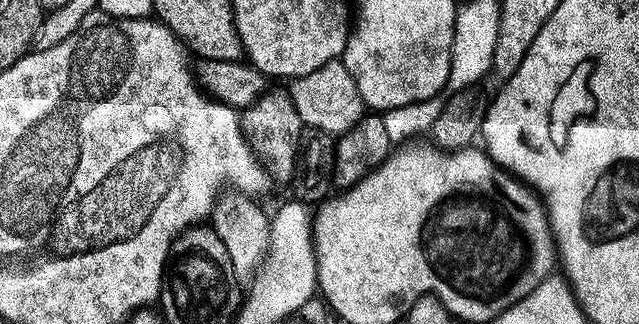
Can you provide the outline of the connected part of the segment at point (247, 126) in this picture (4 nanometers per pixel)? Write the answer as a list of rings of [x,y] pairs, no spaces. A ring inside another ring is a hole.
[[[287,90],[265,91],[262,97],[258,97],[258,101],[243,108],[242,122],[244,135],[248,138],[253,153],[260,159],[260,164],[268,170],[268,174],[277,184],[291,184],[296,178],[302,150],[302,136],[306,131],[304,122],[298,117],[298,109],[294,109],[291,94]]]

